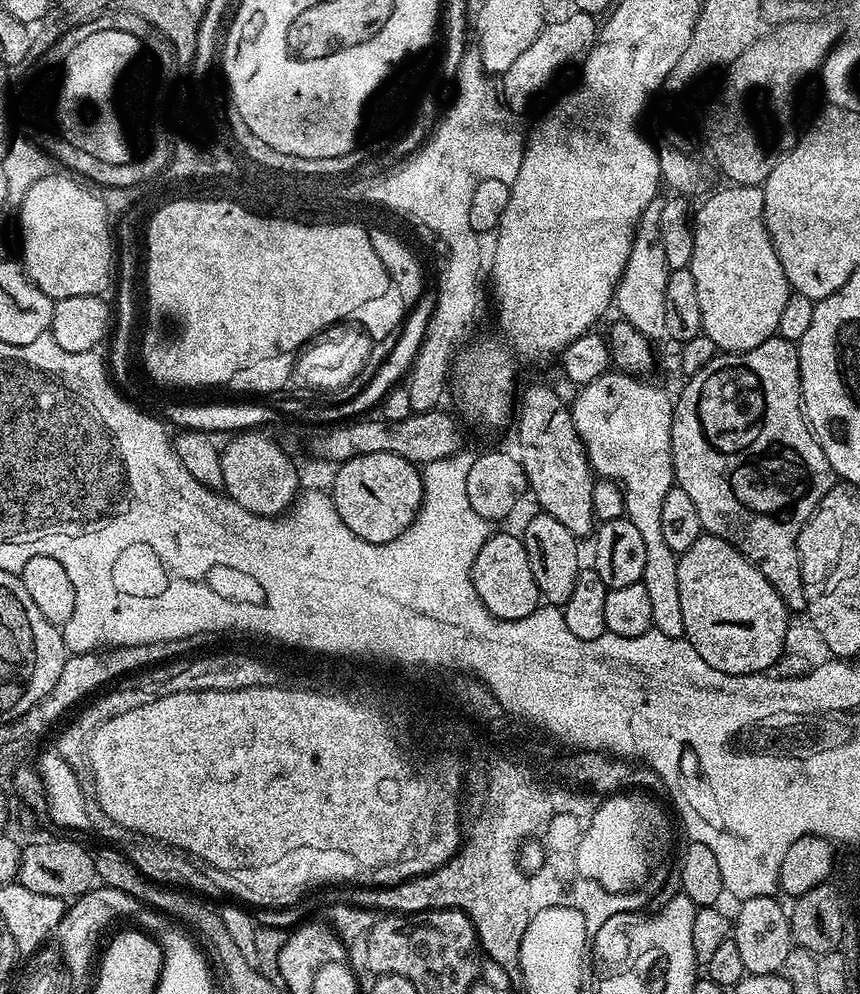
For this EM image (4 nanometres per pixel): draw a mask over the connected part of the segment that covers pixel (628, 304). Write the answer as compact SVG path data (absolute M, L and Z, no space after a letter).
M660 198L652 200L650 206L646 206L642 218L636 224L636 234L632 238L632 249L614 297L615 311L620 311L619 315L623 319L628 320L642 335L649 338L663 337L666 333L666 282L670 269L666 262L666 254L662 254L662 242L660 241L660 219L663 209L664 200Z

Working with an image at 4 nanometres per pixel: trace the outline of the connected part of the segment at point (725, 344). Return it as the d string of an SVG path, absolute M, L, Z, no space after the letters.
M724 186L721 192L716 192L704 205L694 212L692 226L692 263L690 265L694 274L694 286L698 286L698 310L702 310L702 332L709 336L721 353L745 352L754 350L754 346L762 346L778 330L778 317L781 316L786 306L786 298L789 294L788 279L784 277L782 262L778 262L778 254L772 245L772 239L768 236L768 227L764 224L764 189L760 186Z

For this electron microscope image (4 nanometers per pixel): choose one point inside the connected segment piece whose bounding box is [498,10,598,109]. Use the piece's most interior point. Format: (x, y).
(558, 45)

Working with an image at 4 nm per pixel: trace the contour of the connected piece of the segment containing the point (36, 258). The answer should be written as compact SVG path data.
M49 174L42 177L38 182L23 189L19 197L20 252L24 255L22 267L36 288L42 290L42 294L49 296L53 302L62 298L104 296L107 288L111 289L114 284L114 232L111 227L108 229L110 215L106 206L98 198L94 198L83 183L67 175L59 175Z

